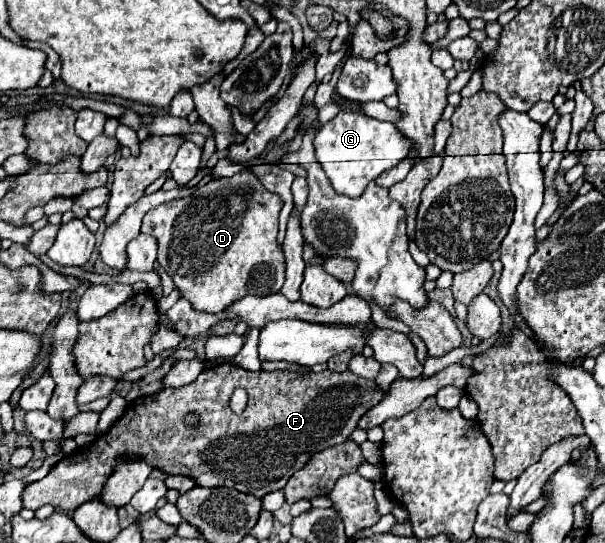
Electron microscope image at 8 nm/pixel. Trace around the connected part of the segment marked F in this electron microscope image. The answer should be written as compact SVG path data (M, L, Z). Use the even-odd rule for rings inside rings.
M220 363L204 369L196 377L196 381L186 387L166 387L160 393L132 401L122 419L116 421L104 437L96 439L88 447L80 447L74 455L66 455L50 469L44 479L30 483L22 493L22 507L36 511L44 505L52 505L54 509L74 511L78 505L90 501L100 493L106 479L112 475L116 459L120 455L144 457L152 467L162 469L168 475L188 475L196 481L196 485L202 487L232 487L254 497L264 497L266 493L282 489L292 473L302 469L314 453L344 443L356 429L358 419L368 409L378 405L384 395L386 391L382 391L376 383L360 381L360 377L350 371L332 373L330 369L326 369L318 373L252 373L234 363ZM238 387L248 393L248 405L240 415L236 415L228 405L234 389ZM188 411L196 411L200 415L200 423L196 429L188 429L184 425L184 413Z

